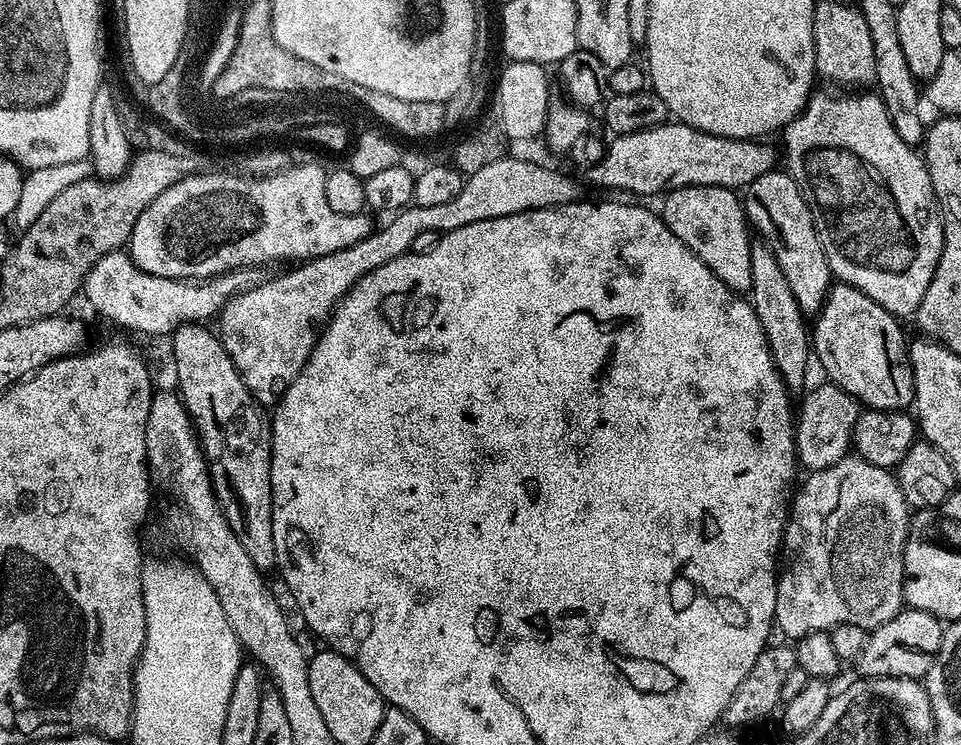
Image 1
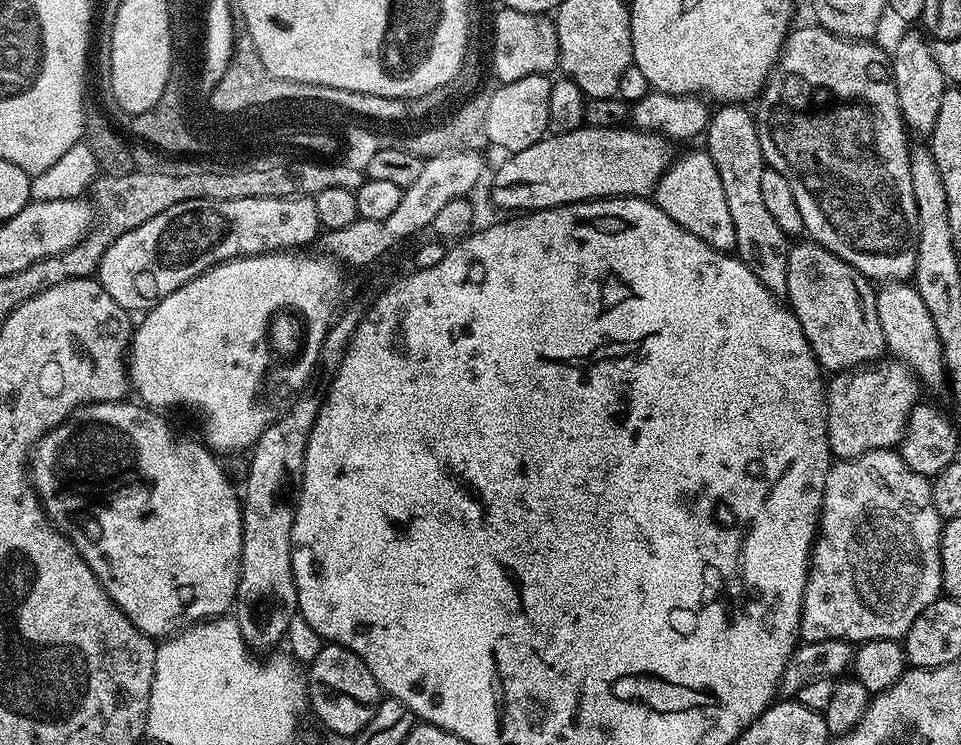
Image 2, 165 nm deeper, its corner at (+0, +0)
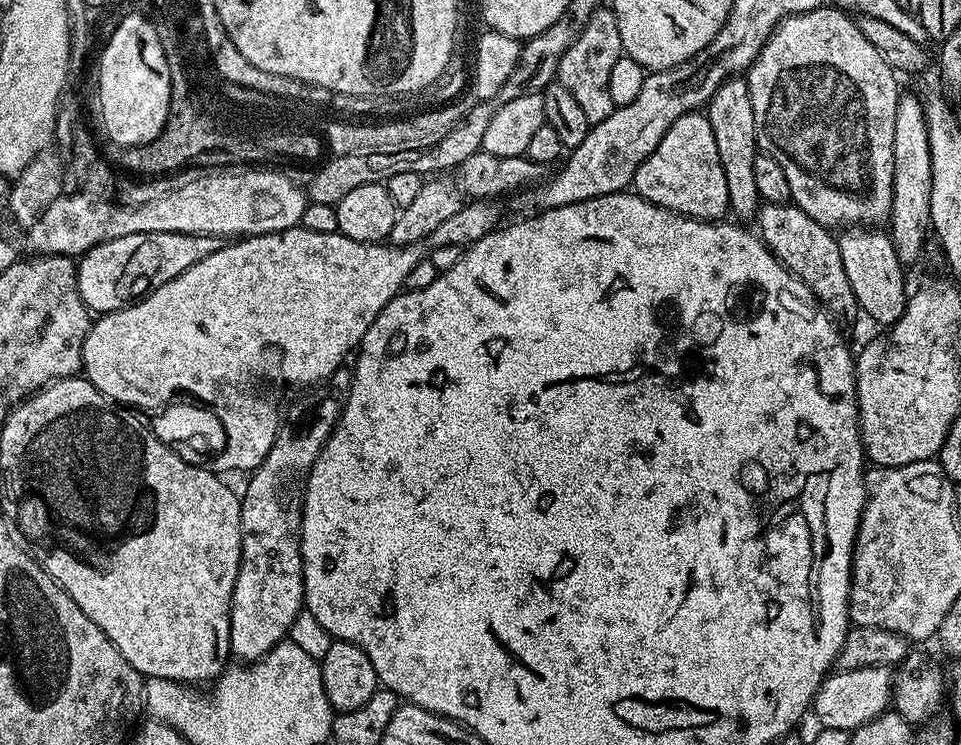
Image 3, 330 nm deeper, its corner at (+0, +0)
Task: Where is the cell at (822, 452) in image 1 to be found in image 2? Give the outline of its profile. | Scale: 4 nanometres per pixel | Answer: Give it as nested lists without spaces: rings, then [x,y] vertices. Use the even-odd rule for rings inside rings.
[[[884,358],[859,370],[835,373],[826,384],[826,415],[828,418],[828,445],[836,460],[853,460],[867,452],[895,449],[904,437],[904,427],[918,401],[922,385],[899,359]]]

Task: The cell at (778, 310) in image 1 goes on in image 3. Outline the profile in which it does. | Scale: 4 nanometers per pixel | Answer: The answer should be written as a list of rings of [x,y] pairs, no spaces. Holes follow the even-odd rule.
[[[733,78],[714,94],[706,106],[706,115],[710,130],[714,130],[714,143],[718,146],[718,158],[722,158],[722,170],[726,170],[726,190],[731,215],[737,221],[748,222],[760,211],[761,199],[758,186],[754,183],[754,158],[758,154],[756,147],[756,127],[754,126],[754,106],[750,106],[750,90],[747,79]]]

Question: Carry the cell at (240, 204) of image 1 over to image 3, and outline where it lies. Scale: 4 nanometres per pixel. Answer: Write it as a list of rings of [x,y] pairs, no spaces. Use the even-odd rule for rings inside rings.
[[[126,234],[126,238],[114,238],[110,242],[102,242],[94,246],[83,256],[79,257],[76,269],[76,281],[80,297],[86,307],[93,313],[103,314],[117,312],[129,308],[137,300],[143,300],[149,292],[158,290],[166,282],[178,278],[194,262],[206,258],[211,252],[221,247],[222,240],[219,236],[199,236],[198,234]]]

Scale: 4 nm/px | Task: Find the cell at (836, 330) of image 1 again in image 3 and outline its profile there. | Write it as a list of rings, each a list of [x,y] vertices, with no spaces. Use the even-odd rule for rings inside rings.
[[[791,202],[787,204],[761,203],[758,213],[759,220],[758,235],[763,240],[764,245],[770,252],[773,252],[776,260],[783,268],[790,270],[790,274],[797,276],[816,295],[817,300],[820,301],[821,306],[824,307],[825,312],[832,317],[833,321],[852,320],[858,316],[854,290],[850,290],[850,278],[846,278],[846,266],[842,266],[840,241],[829,229],[814,218],[810,218],[810,214],[806,214],[806,210],[802,210],[797,204]]]

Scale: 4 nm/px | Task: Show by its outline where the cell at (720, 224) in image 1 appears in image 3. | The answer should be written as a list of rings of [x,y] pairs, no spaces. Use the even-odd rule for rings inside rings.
[[[700,110],[682,114],[682,118],[678,118],[674,126],[666,130],[666,134],[662,134],[662,142],[658,142],[654,154],[650,154],[650,158],[646,158],[638,166],[631,187],[643,200],[649,200],[650,203],[662,206],[671,212],[677,212],[679,216],[692,216],[696,220],[713,222],[723,221],[730,212],[726,190],[726,170],[722,170],[722,158],[718,158],[714,130],[710,130],[707,115]]]

